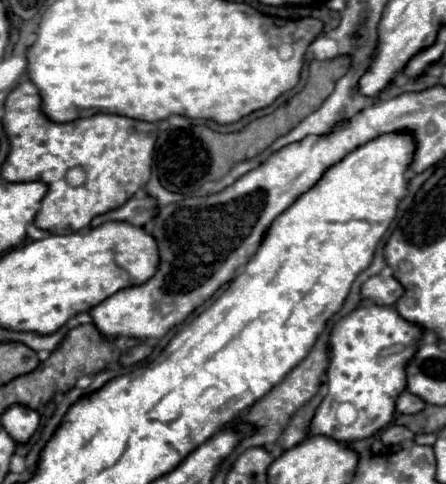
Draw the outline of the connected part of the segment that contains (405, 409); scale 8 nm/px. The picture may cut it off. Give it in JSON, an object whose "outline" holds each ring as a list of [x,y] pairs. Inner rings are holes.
{"outline":[[[402,392],[398,398],[396,398],[396,410],[402,412],[402,414],[416,414],[424,408],[426,404],[418,398],[418,396],[412,396],[410,392]]]}

